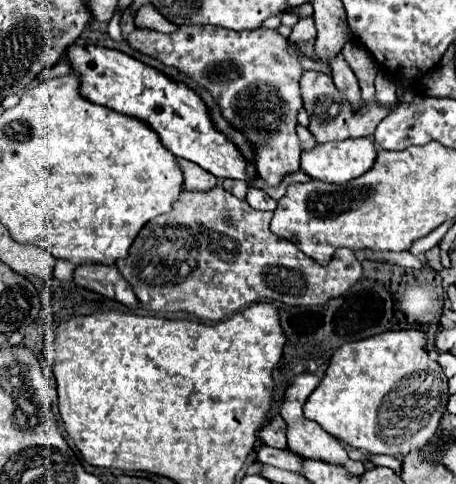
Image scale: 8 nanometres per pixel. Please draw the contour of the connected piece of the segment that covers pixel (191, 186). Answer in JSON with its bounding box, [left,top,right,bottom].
[178,159,218,191]

